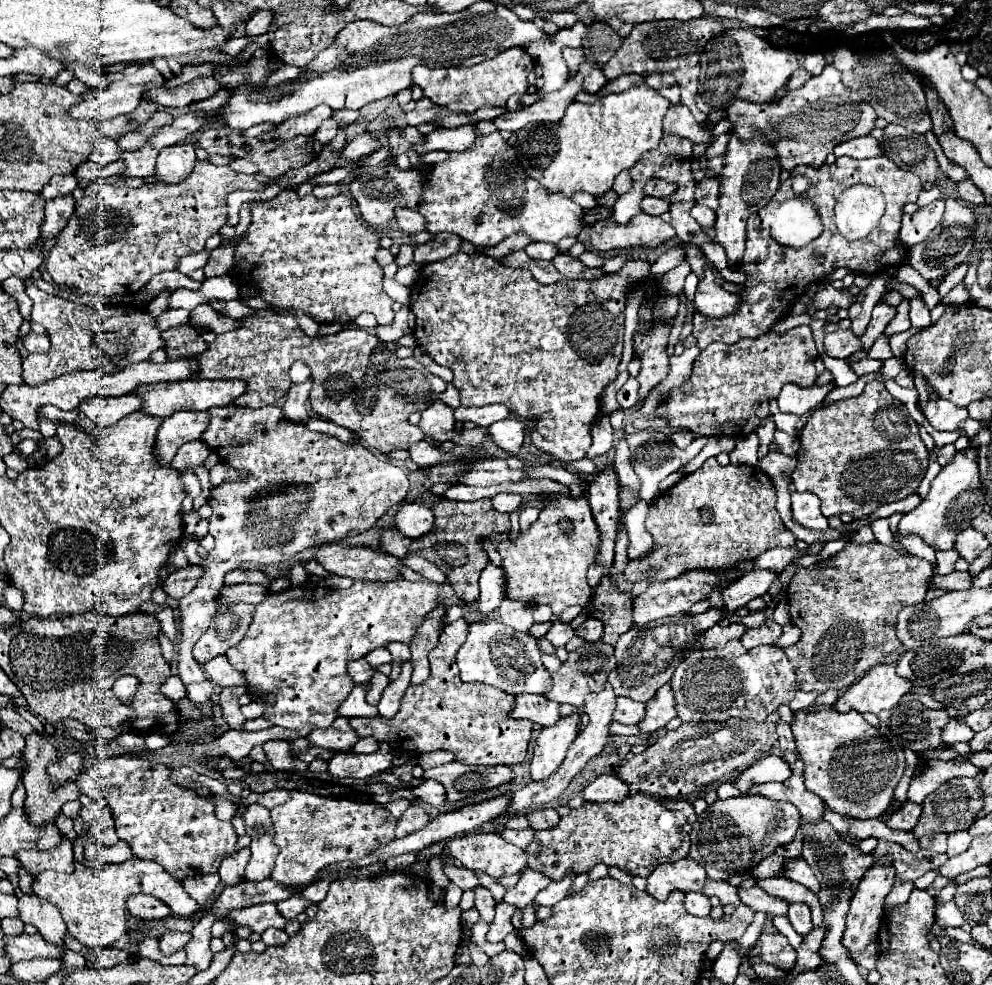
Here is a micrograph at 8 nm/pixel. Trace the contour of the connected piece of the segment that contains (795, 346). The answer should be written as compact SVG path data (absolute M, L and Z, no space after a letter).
M795 327L787 333L767 333L757 339L743 339L735 345L727 343L711 343L705 351L701 351L695 359L693 375L687 383L681 387L675 387L669 397L665 407L655 415L661 419L667 419L669 427L673 429L689 429L691 433L699 437L721 437L721 435L731 435L731 437L747 437L757 431L759 423L769 417L769 401L777 399L781 393L781 387L787 383L793 383L797 387L811 387L817 379L817 371L813 361L817 359L817 349L813 341L813 333L809 327Z

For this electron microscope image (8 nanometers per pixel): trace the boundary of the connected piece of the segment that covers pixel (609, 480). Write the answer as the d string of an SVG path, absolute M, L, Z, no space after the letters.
M605 467L595 475L589 485L589 505L593 519L599 527L599 551L595 561L589 565L587 579L595 589L599 579L609 573L613 565L613 549L617 539L617 519L619 519L619 479L613 467Z

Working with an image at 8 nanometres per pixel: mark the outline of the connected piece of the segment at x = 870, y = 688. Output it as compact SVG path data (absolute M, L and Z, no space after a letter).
M883 663L863 675L855 685L845 689L845 695L837 701L835 709L841 713L879 713L891 709L899 699L911 691L911 681L897 675L895 663Z

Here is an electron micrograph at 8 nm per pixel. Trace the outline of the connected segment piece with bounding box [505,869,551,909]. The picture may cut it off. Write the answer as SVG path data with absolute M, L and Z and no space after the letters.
M525 869L519 883L515 887L507 889L505 903L513 903L515 907L525 909L535 899L535 895L549 885L549 881L551 879L547 875L543 875L539 871L533 871L533 869Z

